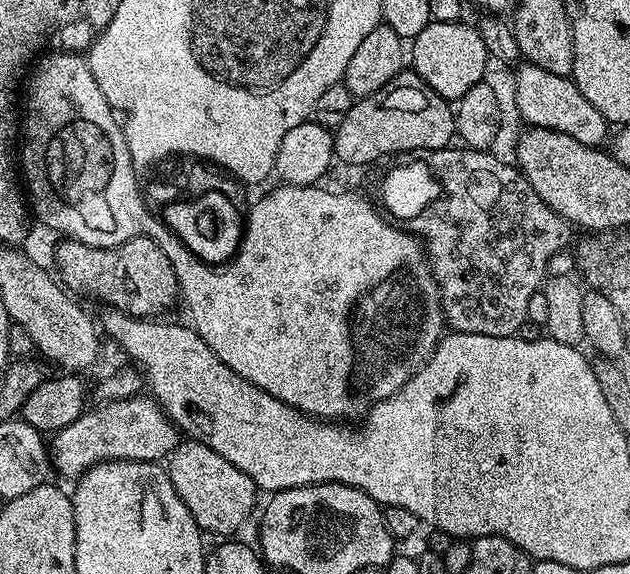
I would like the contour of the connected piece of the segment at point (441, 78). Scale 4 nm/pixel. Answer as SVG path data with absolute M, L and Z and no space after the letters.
M465 20L452 23L430 21L424 31L420 31L420 35L412 38L413 72L418 73L420 79L424 79L424 83L436 91L436 95L451 103L457 102L472 87L483 84L482 76L488 54L477 28L473 24L466 24Z

